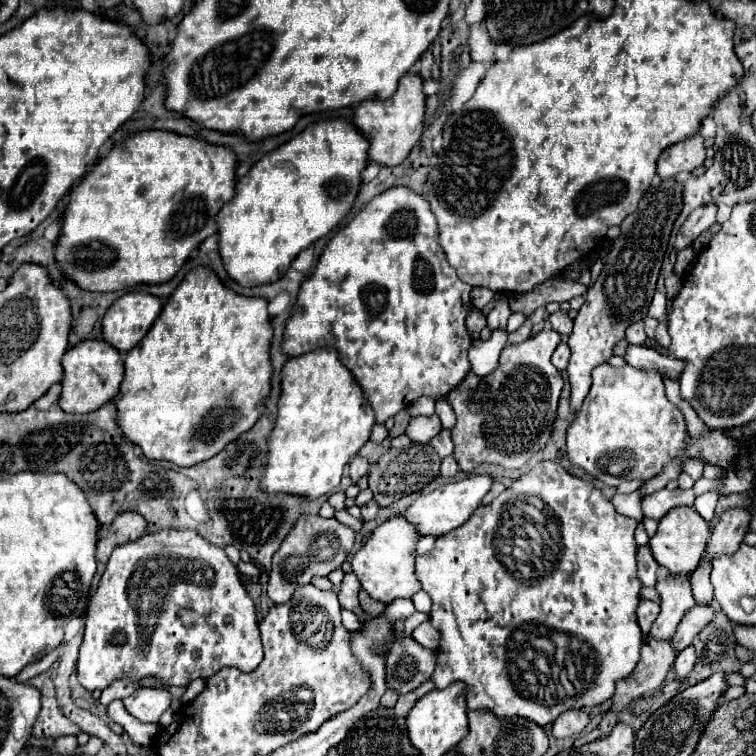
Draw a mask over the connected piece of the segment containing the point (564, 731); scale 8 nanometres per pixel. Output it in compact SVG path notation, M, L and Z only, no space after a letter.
M569 710L551 724L551 734L555 738L569 738L581 734L583 728L589 724L589 720L591 716L585 710Z

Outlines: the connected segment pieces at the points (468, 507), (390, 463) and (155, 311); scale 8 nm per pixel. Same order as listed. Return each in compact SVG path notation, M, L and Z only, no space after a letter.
M469 476L461 482L443 484L433 492L419 496L405 512L401 512L401 516L407 518L407 522L419 532L419 536L443 536L445 532L461 526L473 514L473 510L481 504L481 498L489 492L491 484L491 476Z
M411 444L403 450L389 448L369 470L369 490L379 506L391 506L399 498L423 490L431 480L439 476L441 458L429 444Z
M129 292L115 300L103 316L103 340L119 352L129 352L161 312L161 300L145 292Z

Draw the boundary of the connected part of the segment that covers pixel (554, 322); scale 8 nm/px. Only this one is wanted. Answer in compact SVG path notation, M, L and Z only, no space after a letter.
M559 310L559 312L553 312L549 316L549 328L553 328L559 334L567 334L569 336L571 330L573 330L573 320L567 316L567 312Z

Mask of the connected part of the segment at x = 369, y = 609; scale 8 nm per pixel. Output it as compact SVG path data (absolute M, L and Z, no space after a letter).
M361 590L361 592L359 592L359 600L361 600L363 610L365 610L369 616L381 616L381 614L385 612L385 604L383 604L383 602L373 600L371 596L367 596L367 592L365 592L365 590Z

